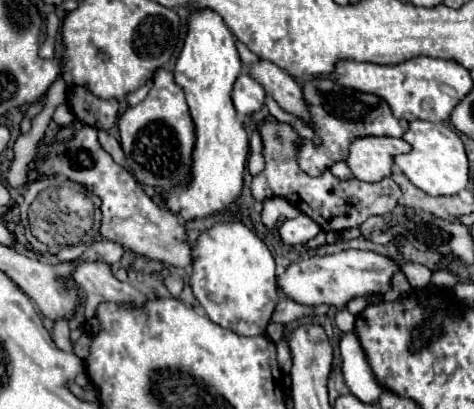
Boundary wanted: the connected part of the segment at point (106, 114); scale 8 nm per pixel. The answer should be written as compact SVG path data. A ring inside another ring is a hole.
M76 86L70 90L70 108L74 116L82 120L86 126L104 128L104 130L110 130L116 126L118 102L96 98L82 86Z

